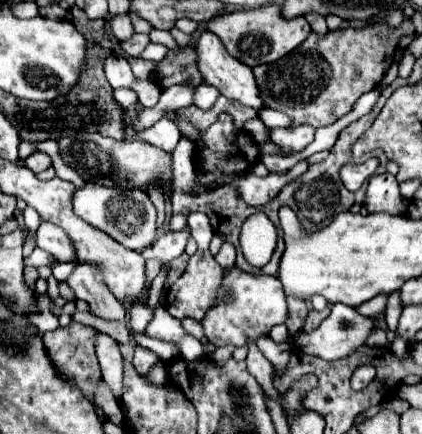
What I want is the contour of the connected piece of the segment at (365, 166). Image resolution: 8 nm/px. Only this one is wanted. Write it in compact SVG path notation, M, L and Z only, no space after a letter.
M369 157L363 163L349 163L341 167L341 179L349 191L357 191L375 173L377 167L379 167L377 157Z

